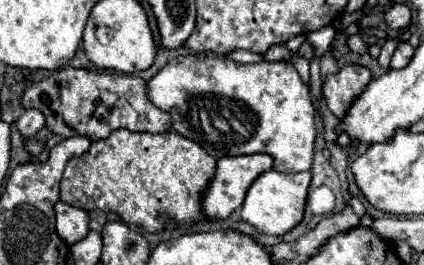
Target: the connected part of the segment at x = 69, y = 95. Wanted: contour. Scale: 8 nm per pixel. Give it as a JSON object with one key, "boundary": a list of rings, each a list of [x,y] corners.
{"boundary":[[[61,68],[47,80],[31,84],[23,96],[25,108],[37,108],[47,118],[47,128],[63,138],[87,136],[89,140],[103,140],[119,128],[131,132],[171,132],[171,114],[159,110],[147,96],[147,82],[137,76],[117,76],[107,72],[93,72],[85,68]]]}

